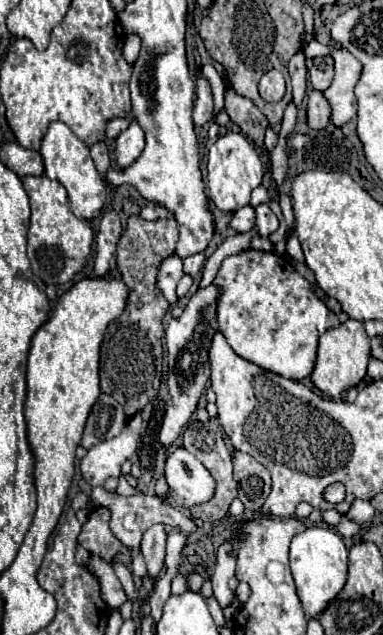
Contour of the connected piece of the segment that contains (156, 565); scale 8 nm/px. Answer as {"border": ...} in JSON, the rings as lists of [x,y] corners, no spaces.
{"border":[[[152,525],[141,540],[141,553],[146,559],[150,577],[156,577],[164,567],[166,555],[166,531],[164,525]]]}

